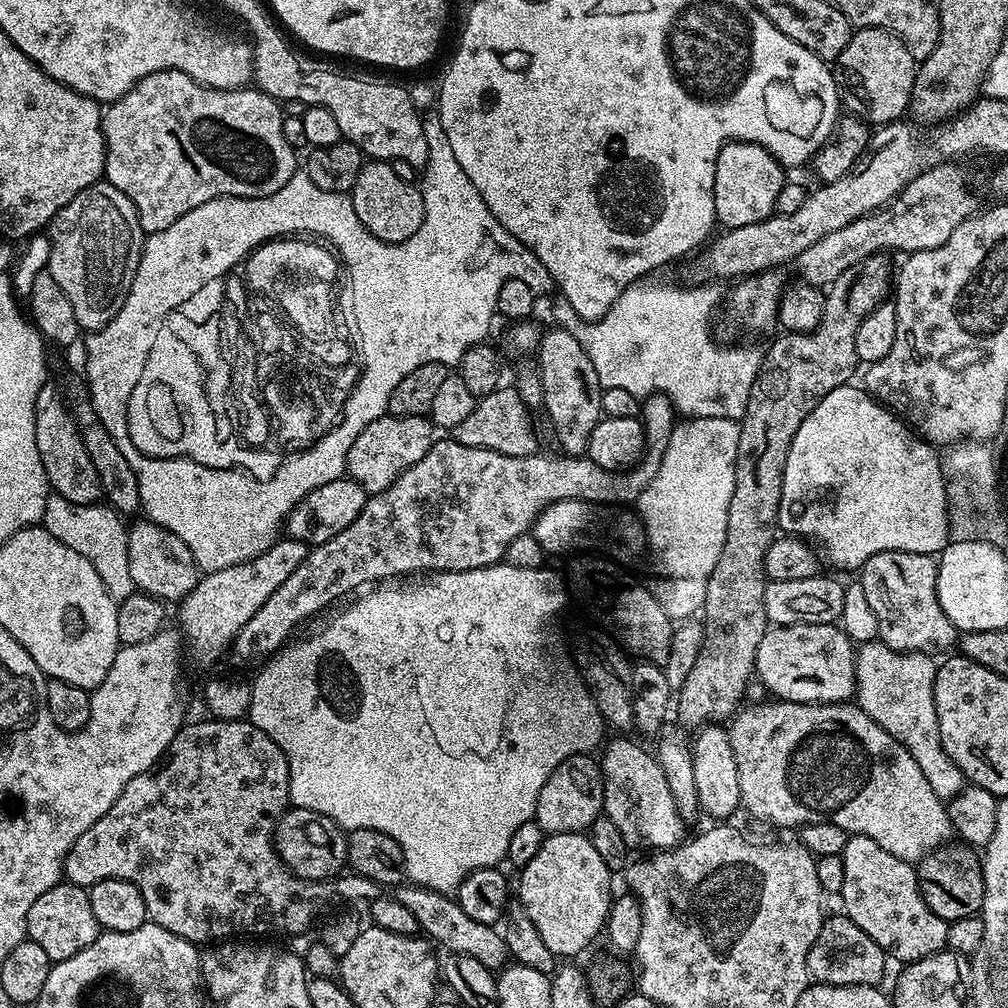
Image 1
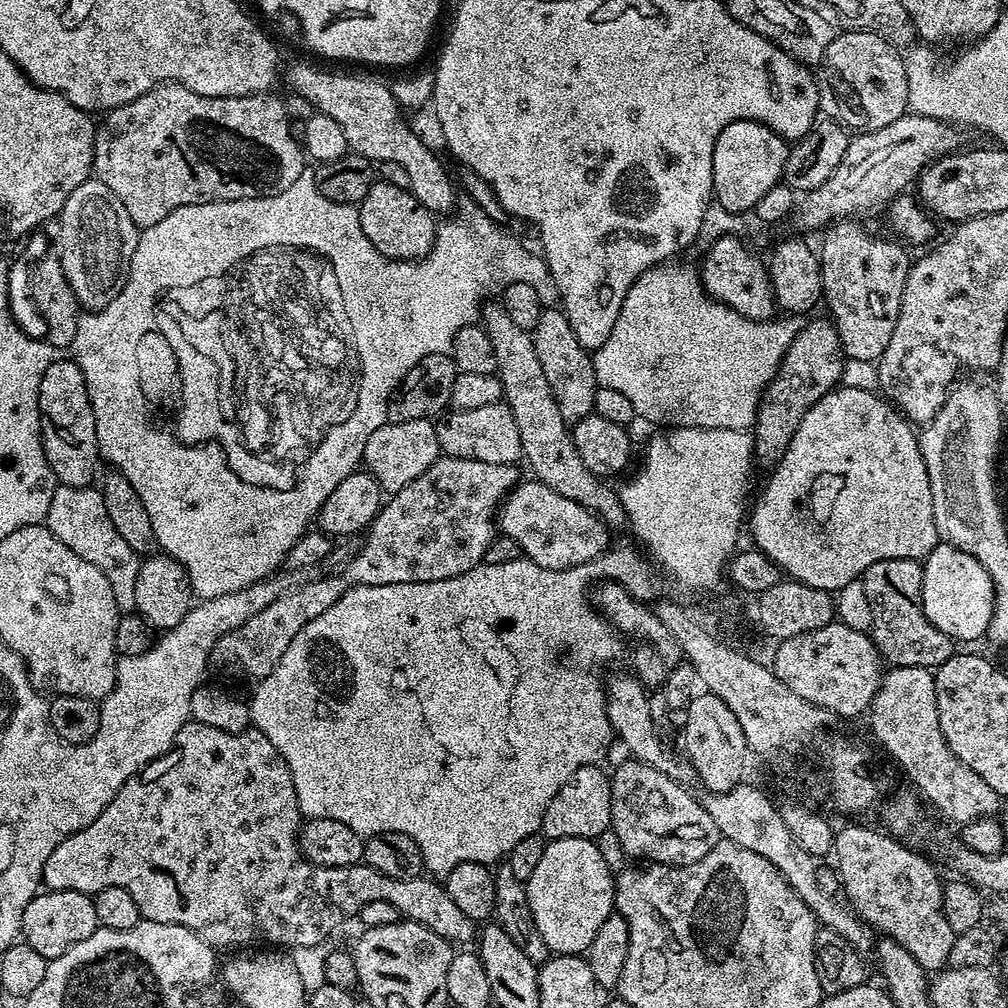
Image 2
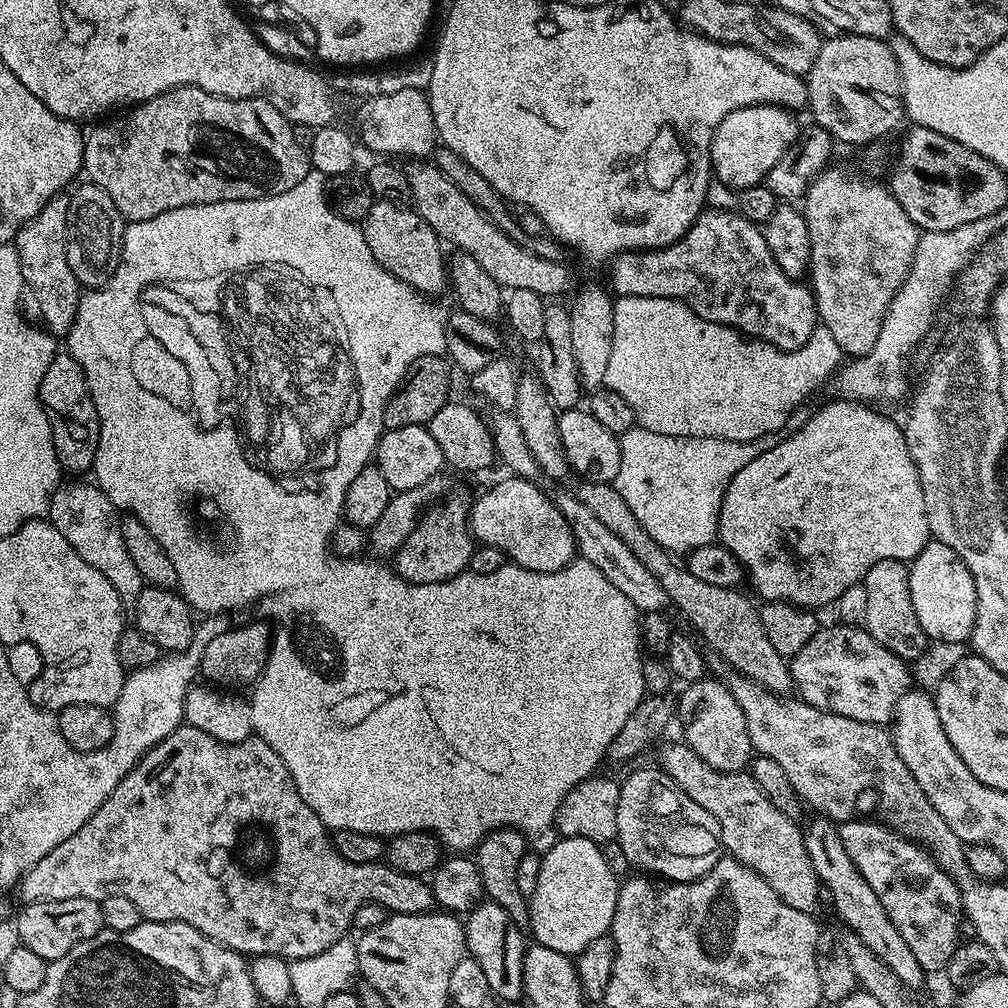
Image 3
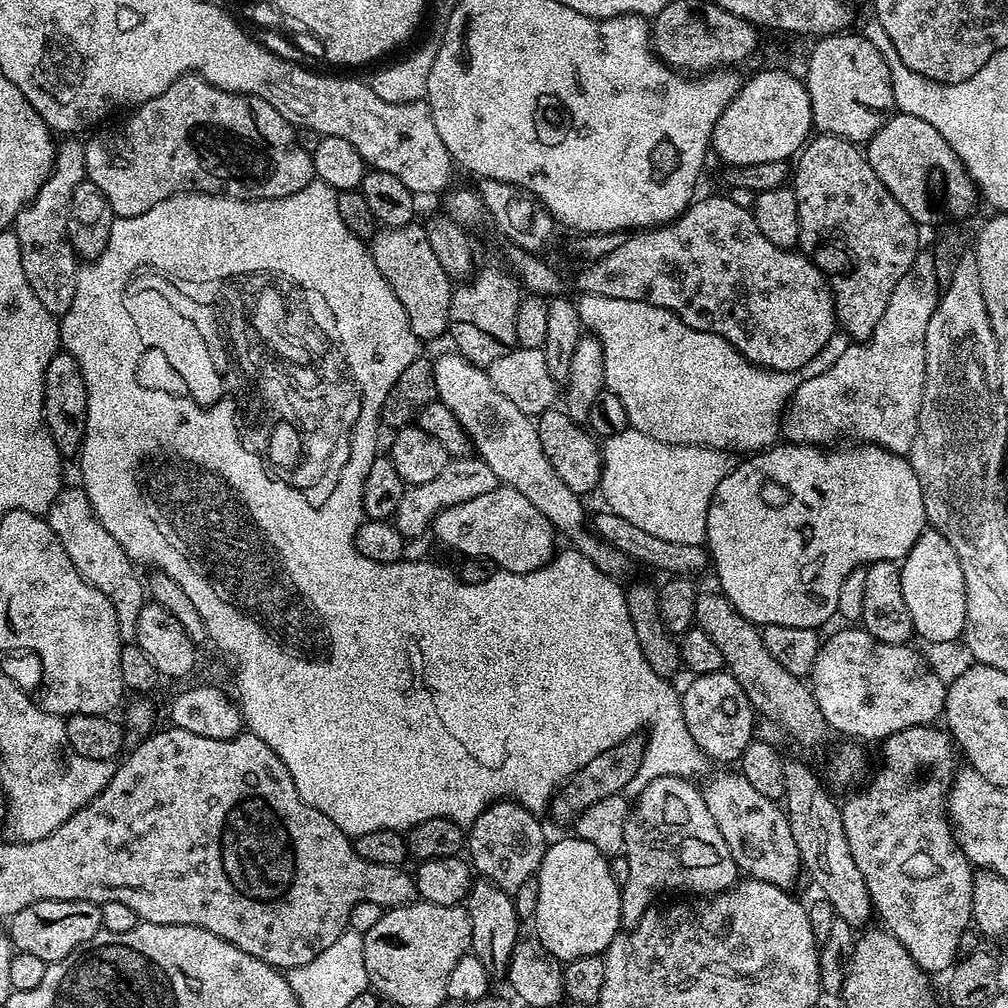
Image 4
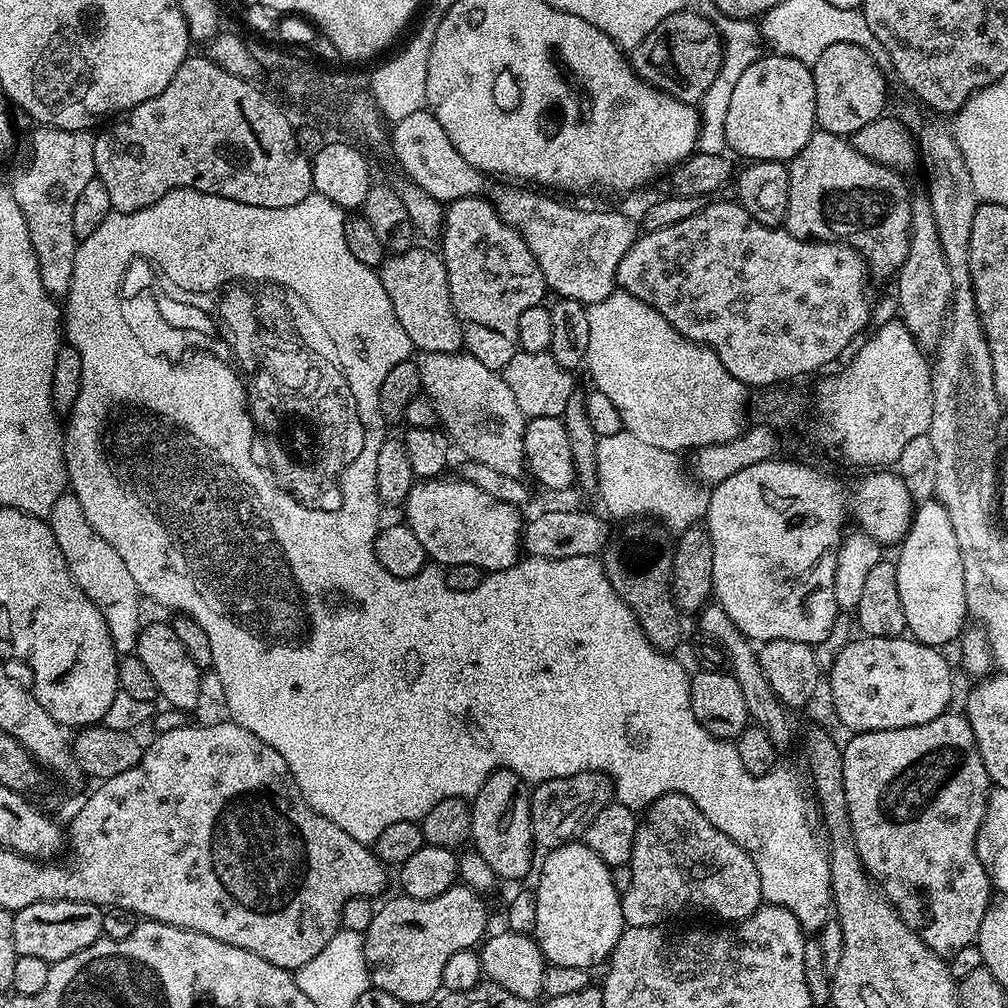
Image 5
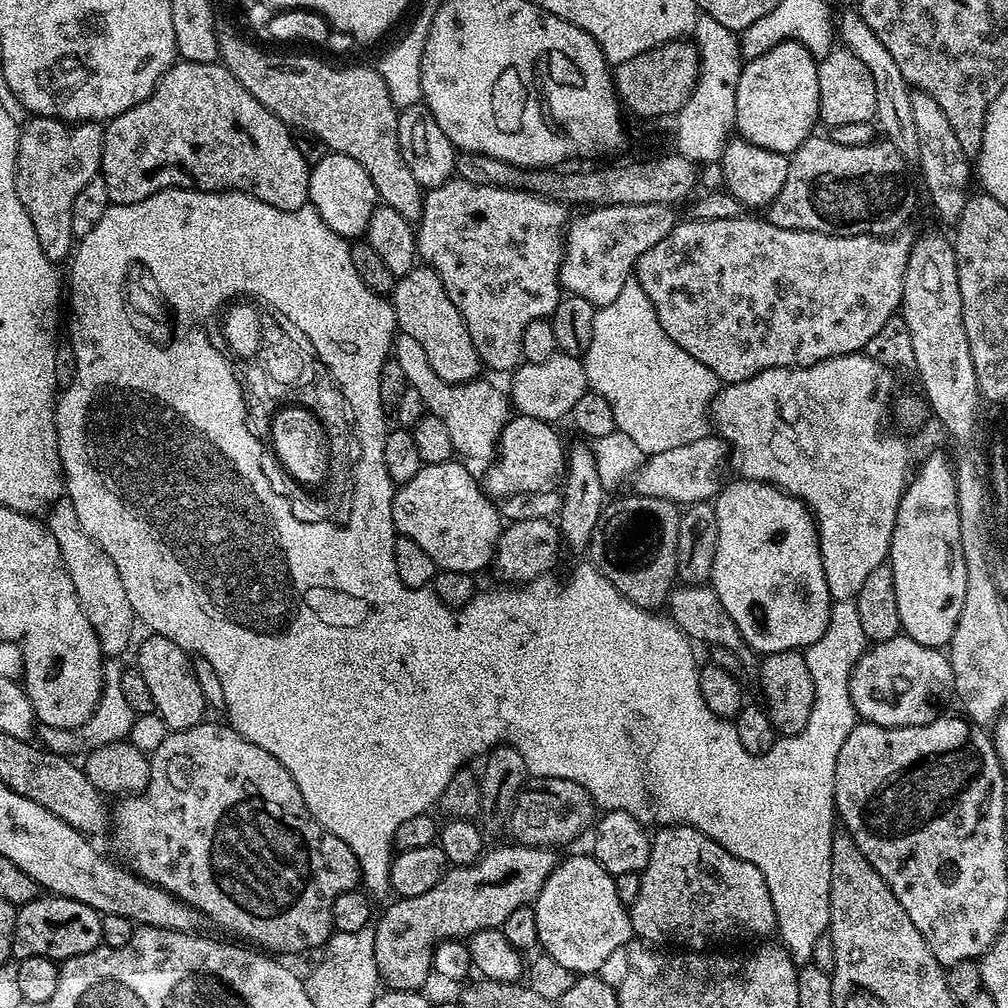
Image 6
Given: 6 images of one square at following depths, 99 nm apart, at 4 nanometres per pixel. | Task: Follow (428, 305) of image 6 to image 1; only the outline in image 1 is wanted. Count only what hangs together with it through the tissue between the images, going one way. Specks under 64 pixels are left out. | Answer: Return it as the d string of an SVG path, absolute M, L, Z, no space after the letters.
M369 159L364 163L352 187L350 199L354 206L354 214L358 214L358 222L362 222L362 226L366 226L366 230L370 230L374 238L387 244L406 242L414 234L418 234L422 226L423 191L415 183L398 178L388 162Z

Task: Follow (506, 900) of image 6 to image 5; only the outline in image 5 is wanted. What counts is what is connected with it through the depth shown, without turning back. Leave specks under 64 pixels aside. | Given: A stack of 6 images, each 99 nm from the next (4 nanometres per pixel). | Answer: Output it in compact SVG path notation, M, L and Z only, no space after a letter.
M453 886L438 898L419 900L403 894L397 897L377 907L374 922L364 933L371 987L394 994L406 1006L435 1001L444 986L442 970L446 970L446 962L458 950L475 949L489 931L485 897L467 886Z

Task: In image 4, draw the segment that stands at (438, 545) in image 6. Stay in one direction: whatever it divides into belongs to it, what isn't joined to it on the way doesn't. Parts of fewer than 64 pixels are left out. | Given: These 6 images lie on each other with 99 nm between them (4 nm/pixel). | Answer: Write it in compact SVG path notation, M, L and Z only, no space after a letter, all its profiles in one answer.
M507 486L495 488L490 490L490 494L482 494L479 498L470 498L470 502L442 510L434 518L430 532L446 547L461 552L461 557L490 558L497 569L514 574L538 570L550 563L554 555L552 523L523 494Z

